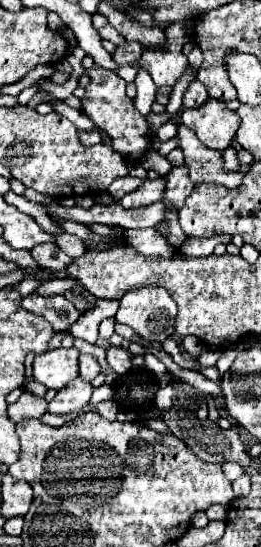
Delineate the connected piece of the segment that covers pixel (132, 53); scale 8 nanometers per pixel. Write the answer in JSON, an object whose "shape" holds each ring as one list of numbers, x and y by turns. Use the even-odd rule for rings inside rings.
{"shape":[[123,43,115,49,113,53,113,59,117,61,117,65,135,65,139,59,141,59,141,45,137,43]]}

